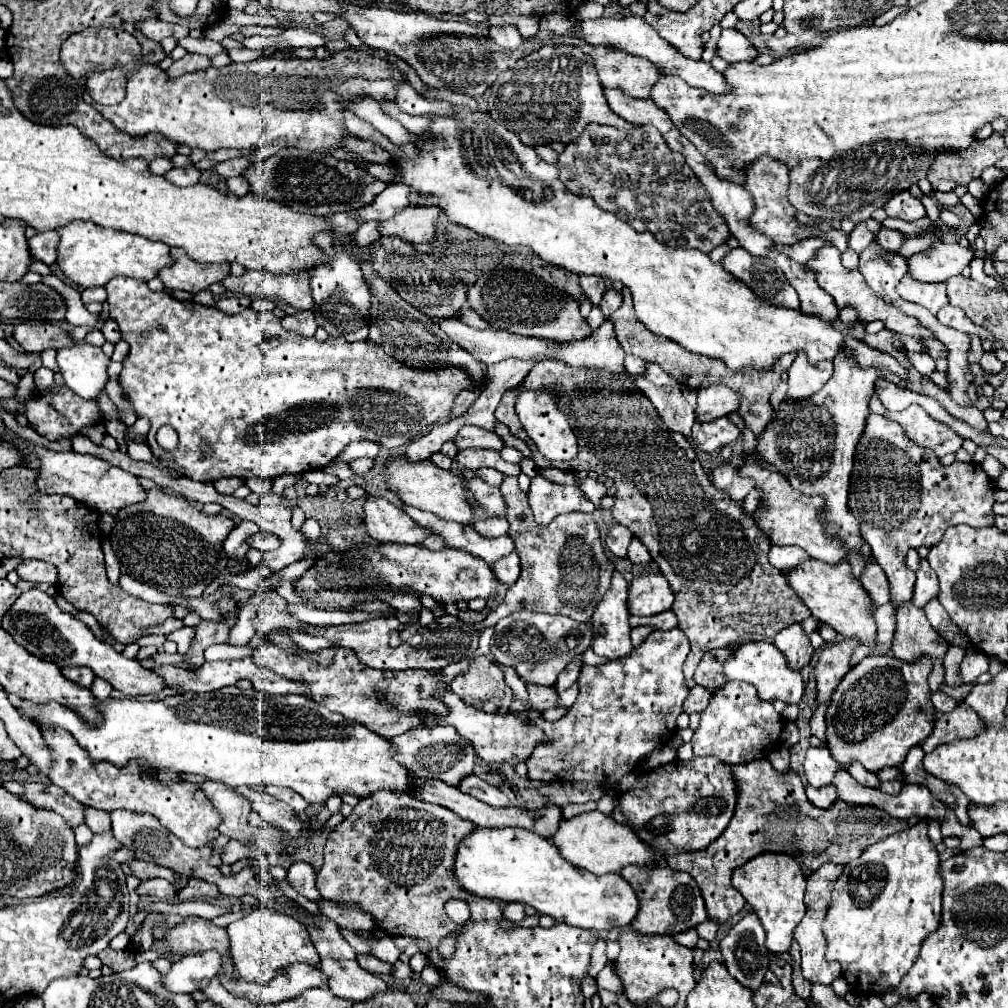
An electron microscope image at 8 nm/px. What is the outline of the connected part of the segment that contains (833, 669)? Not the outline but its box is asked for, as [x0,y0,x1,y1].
[814,640,858,704]

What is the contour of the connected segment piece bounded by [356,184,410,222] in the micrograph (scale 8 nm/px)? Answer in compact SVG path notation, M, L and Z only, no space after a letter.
M390 184L386 190L378 196L378 202L374 206L366 206L366 210L356 210L362 220L388 220L400 210L410 206L410 186L406 184Z

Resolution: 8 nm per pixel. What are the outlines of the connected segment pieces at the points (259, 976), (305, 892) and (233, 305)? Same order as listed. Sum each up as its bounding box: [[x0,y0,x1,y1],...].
[[228,908,320,982],[286,862,320,900],[216,296,250,314]]

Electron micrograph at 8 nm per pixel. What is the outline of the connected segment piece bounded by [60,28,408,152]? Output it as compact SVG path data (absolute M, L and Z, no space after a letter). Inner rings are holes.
M86 28L64 42L60 62L83 87L90 72L122 66L128 76L126 100L118 106L94 104L94 108L130 136L158 130L178 144L202 148L206 152L220 148L262 148L274 140L284 140L292 148L310 152L336 150L340 148L342 136L348 134L344 126L348 100L370 96L378 104L382 100L394 102L396 88L408 82L402 70L374 56L368 48L336 50L324 60L258 58L246 64L230 64L224 68L212 66L180 78L168 78L160 66L142 62L138 46L138 40L124 30ZM306 78L310 78L310 82L304 82Z

